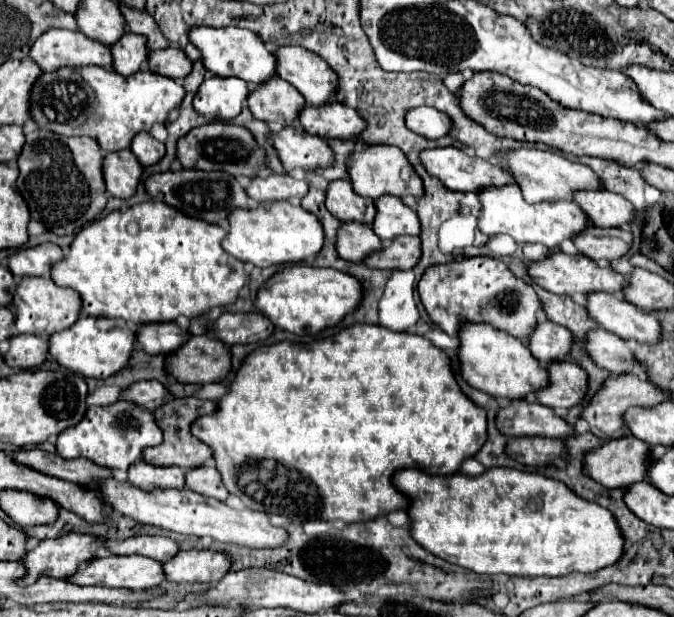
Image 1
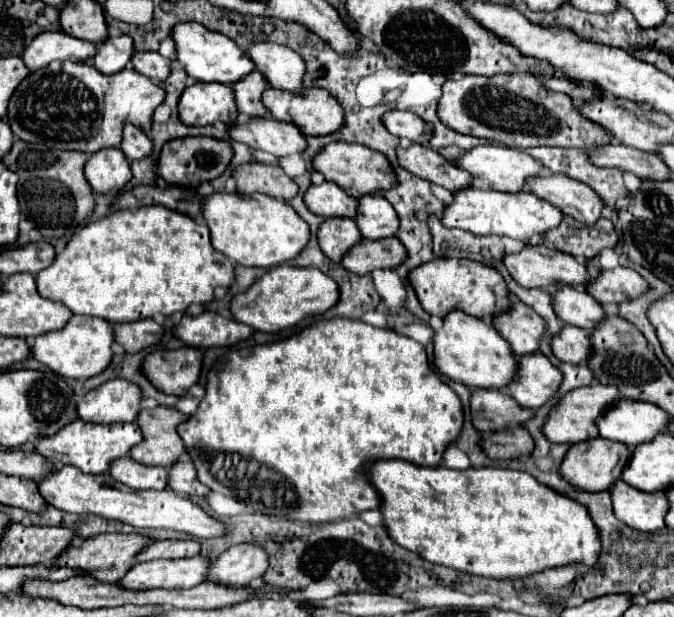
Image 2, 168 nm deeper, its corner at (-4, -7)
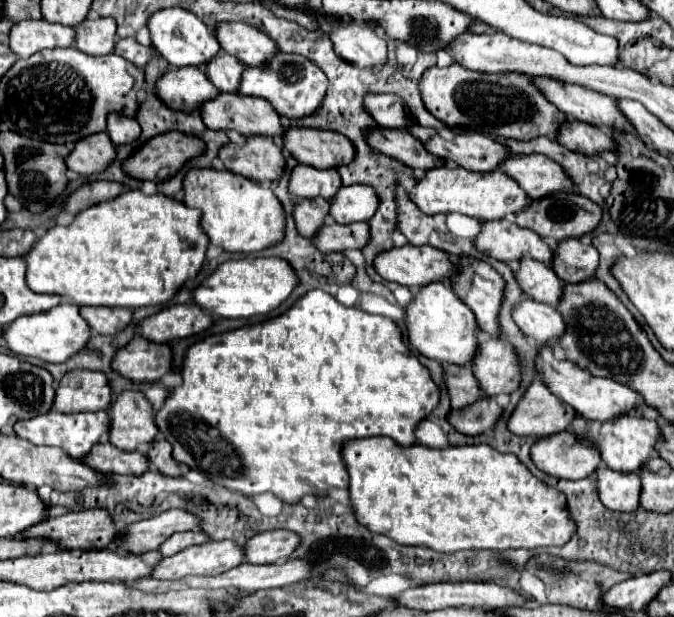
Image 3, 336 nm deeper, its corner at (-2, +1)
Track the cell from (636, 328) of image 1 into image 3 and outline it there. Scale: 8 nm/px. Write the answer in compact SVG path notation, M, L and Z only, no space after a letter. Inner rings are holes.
M528 255L522 257L518 263L520 263L520 269L514 275L516 275L520 289L526 295L530 295L534 301L556 307L556 303L562 297L564 281L560 281L560 277L556 277L554 269L550 269L548 265L540 263Z

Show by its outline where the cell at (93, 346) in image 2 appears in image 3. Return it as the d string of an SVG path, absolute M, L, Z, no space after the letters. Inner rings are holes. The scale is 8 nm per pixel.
M62 303L52 307L50 311L18 317L10 325L2 329L2 337L6 339L6 345L12 353L22 357L36 357L48 363L64 363L68 357L78 353L86 347L92 333L88 333L88 325L80 321L80 313L76 313L78 305Z

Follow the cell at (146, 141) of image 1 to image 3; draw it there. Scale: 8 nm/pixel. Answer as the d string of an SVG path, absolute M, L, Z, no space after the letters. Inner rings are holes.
M112 111L112 113L108 113L106 131L114 145L122 145L122 143L132 143L140 135L140 125L136 119Z

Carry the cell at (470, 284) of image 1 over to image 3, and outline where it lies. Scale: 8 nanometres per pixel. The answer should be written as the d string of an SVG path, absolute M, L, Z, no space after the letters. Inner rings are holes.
M402 245L382 251L374 259L374 269L382 279L406 285L410 289L432 281L450 283L448 279L456 273L456 267L452 261L448 261L448 255L430 245Z

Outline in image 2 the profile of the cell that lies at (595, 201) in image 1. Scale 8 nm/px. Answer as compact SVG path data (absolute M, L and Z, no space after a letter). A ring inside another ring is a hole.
M566 175L536 177L530 181L530 191L584 225L596 225L596 221L602 217L602 211L606 209L606 203L598 193Z

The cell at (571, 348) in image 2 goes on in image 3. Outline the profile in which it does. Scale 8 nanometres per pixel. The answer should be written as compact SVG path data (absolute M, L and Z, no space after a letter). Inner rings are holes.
M532 299L522 301L512 309L512 319L522 329L522 333L536 343L554 343L560 333L564 333L564 321L552 305L538 303Z

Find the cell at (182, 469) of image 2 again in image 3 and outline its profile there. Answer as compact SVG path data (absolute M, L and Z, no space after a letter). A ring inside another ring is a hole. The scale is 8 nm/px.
M154 439L154 441L148 445L146 457L148 457L148 461L150 461L152 465L156 465L156 469L158 469L162 475L182 477L182 475L188 471L188 465L178 463L178 461L172 457L172 445L168 445L168 441L164 441L164 439Z

